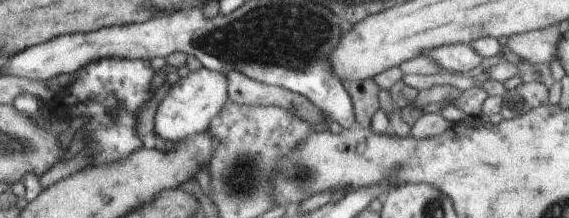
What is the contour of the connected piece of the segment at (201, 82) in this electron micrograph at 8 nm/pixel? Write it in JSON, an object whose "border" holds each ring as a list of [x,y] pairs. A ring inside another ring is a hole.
{"border":[[[200,67],[198,71],[188,71],[185,77],[178,78],[174,85],[169,85],[163,95],[153,120],[153,133],[160,139],[177,143],[212,126],[218,112],[228,102],[228,85],[224,73]]]}

